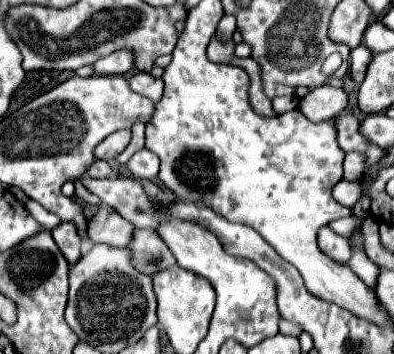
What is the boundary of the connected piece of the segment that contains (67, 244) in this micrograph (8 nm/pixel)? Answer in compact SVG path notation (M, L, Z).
M61 223L57 229L51 231L59 251L65 255L65 259L69 261L69 265L73 265L75 261L81 259L81 239L79 239L79 233L75 231L75 225L73 223Z

